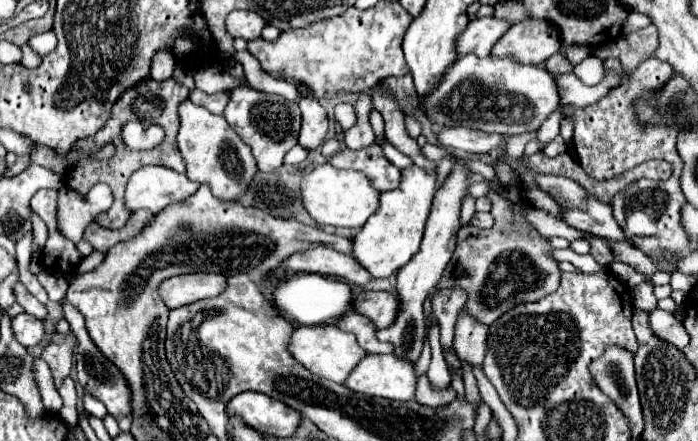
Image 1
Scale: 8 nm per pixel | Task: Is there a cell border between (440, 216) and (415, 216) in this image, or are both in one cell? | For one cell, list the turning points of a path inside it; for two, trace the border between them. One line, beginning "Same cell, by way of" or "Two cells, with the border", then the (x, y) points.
Two cells, with the border (396, 274), (418, 252), (418, 245), (421, 245), (422, 233), (425, 231), (425, 224), (428, 220), (437, 188)

